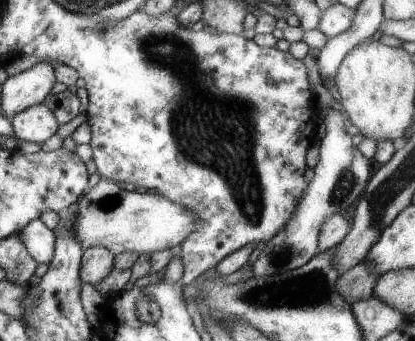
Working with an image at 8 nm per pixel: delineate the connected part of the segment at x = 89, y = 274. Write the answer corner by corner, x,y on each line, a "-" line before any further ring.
88,247
81,259
82,280
90,284
100,284
114,268
115,256
104,247

